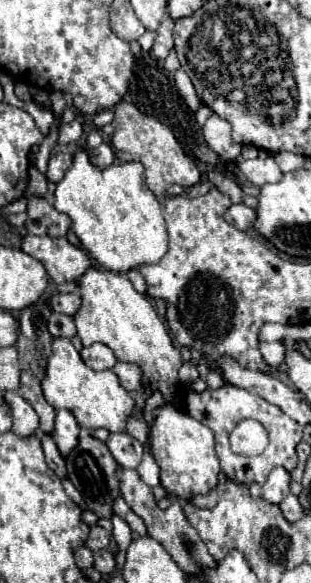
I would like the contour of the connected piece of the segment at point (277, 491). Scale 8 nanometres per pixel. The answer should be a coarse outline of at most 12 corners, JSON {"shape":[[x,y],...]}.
{"shape":[[275,466],[263,484],[263,498],[281,504],[291,474]]}

